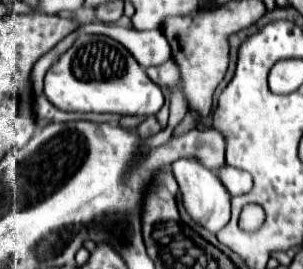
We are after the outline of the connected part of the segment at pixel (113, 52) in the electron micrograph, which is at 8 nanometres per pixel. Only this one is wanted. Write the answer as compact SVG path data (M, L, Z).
M84 34L46 72L46 98L64 112L112 112L122 116L152 116L164 104L164 94L154 84L134 56L108 36Z

